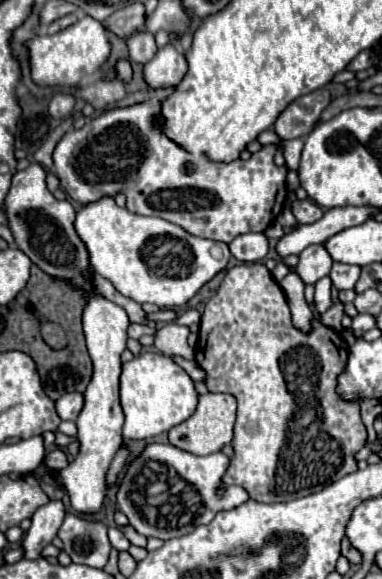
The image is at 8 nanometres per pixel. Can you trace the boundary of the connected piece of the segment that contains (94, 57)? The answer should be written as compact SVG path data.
M82 16L76 24L68 26L66 30L48 36L40 34L28 42L30 50L30 66L32 66L32 80L40 86L78 86L80 80L88 74L100 70L100 66L108 60L112 46L108 38L108 30L102 22L90 16Z

